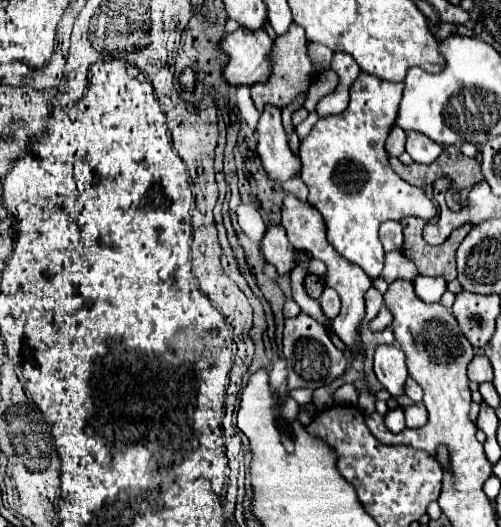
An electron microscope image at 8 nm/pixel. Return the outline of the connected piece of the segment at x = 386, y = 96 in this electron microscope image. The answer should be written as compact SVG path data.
M361 72L351 86L347 110L321 118L299 146L301 176L309 188L307 200L325 220L327 242L339 256L363 268L371 280L375 280L383 268L385 250L377 234L379 224L405 216L429 220L437 214L437 208L423 190L401 180L387 160L385 138L395 122L401 94L401 82L387 82Z

